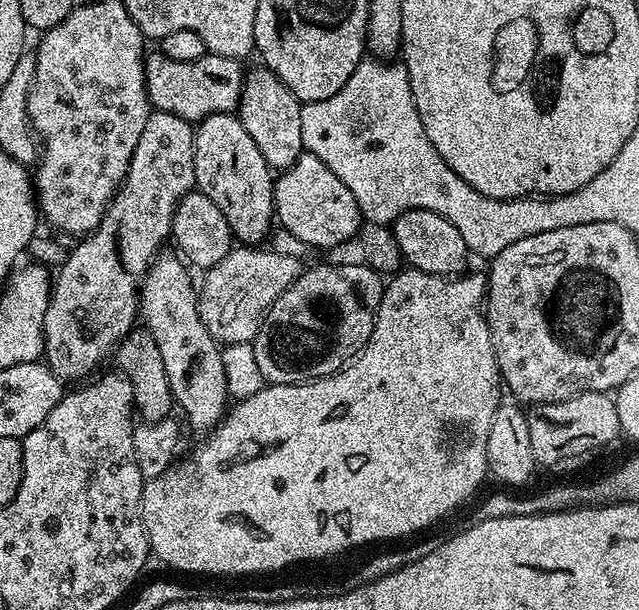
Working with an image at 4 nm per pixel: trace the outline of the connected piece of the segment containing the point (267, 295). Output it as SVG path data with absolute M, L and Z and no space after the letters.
M233 247L222 262L203 273L204 285L198 288L198 307L206 330L221 346L251 344L270 306L300 277L301 271L301 260L273 252L271 247Z

